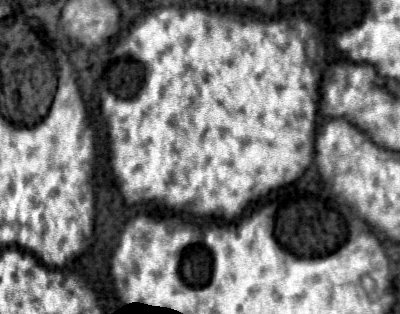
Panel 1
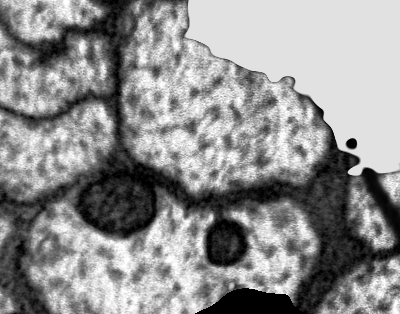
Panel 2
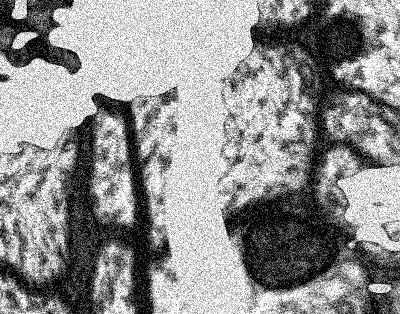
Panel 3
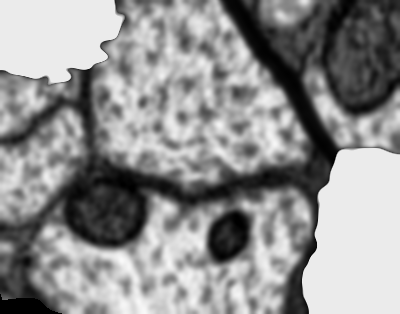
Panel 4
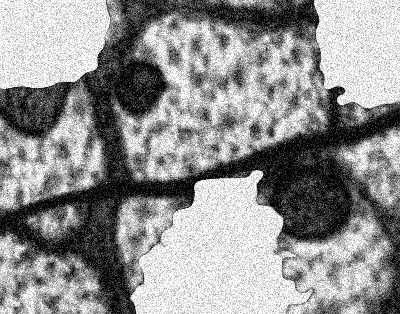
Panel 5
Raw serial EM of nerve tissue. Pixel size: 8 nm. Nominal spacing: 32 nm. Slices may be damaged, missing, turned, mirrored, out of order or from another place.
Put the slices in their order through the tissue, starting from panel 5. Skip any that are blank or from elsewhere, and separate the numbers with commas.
5, 4, 3, 1, 2

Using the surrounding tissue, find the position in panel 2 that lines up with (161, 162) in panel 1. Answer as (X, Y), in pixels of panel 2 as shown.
(275, 141)

